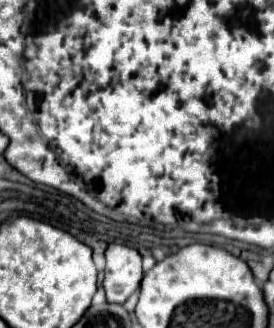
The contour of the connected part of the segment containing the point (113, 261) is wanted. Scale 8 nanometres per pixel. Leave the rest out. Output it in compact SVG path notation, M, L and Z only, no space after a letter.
M109 245L105 251L105 293L109 303L123 305L141 285L141 255L125 245Z

